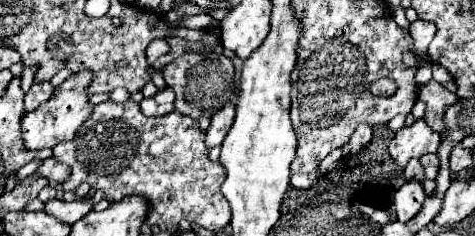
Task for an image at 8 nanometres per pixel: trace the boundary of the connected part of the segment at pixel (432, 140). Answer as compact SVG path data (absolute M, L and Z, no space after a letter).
M420 118L412 126L406 126L400 132L396 132L388 150L390 150L390 156L400 166L406 166L410 158L420 158L424 154L432 154L438 150L438 146L440 146L440 134L434 132L424 122L424 118Z

